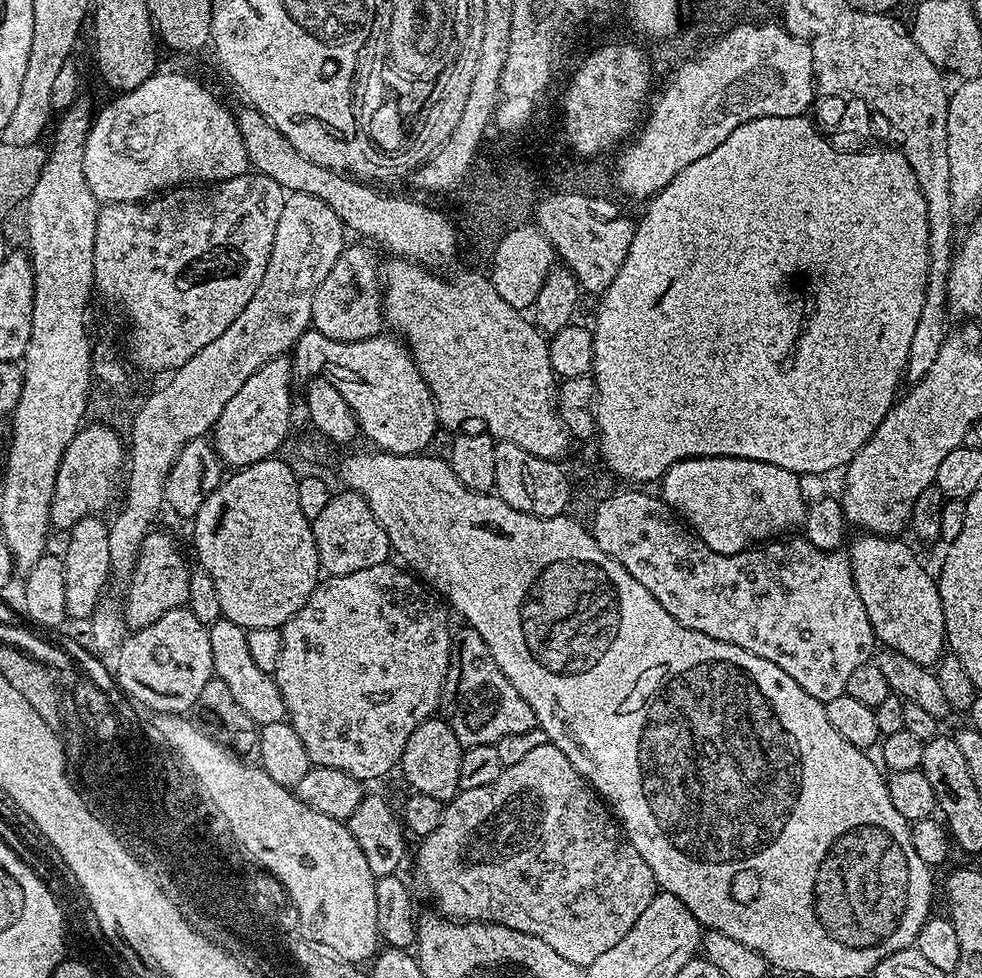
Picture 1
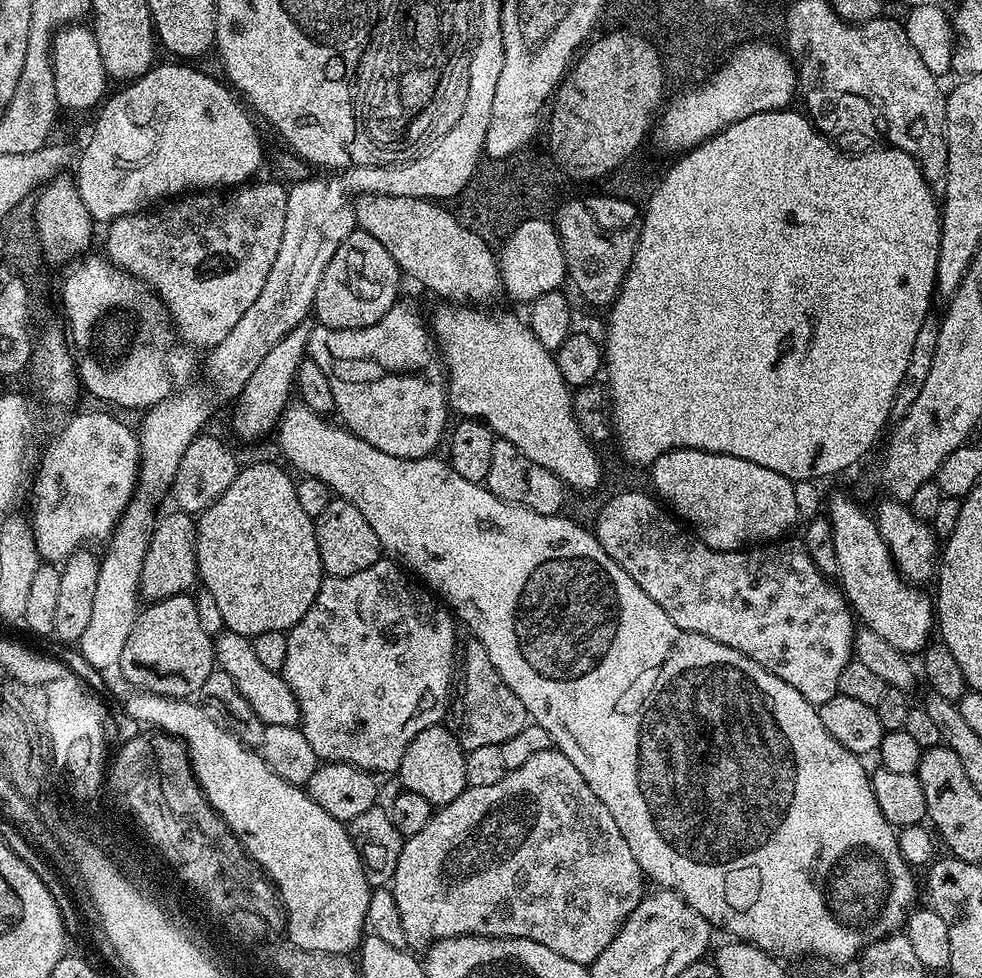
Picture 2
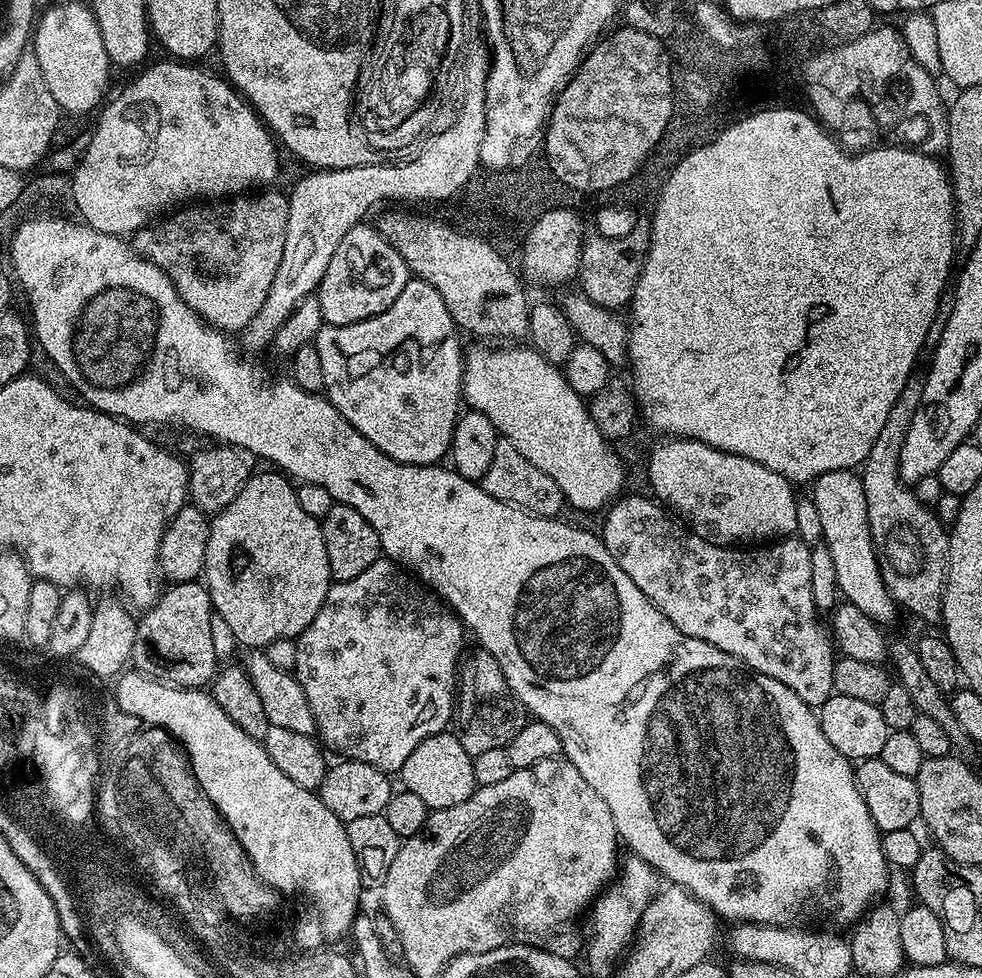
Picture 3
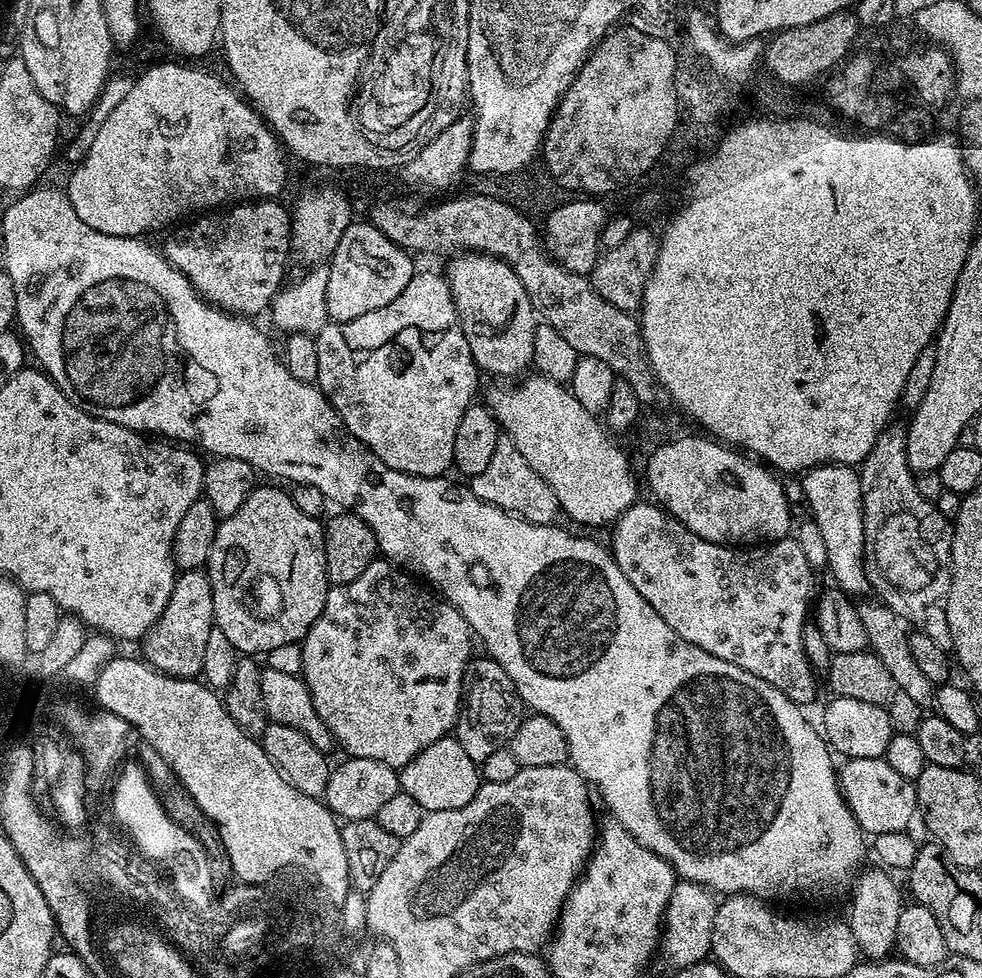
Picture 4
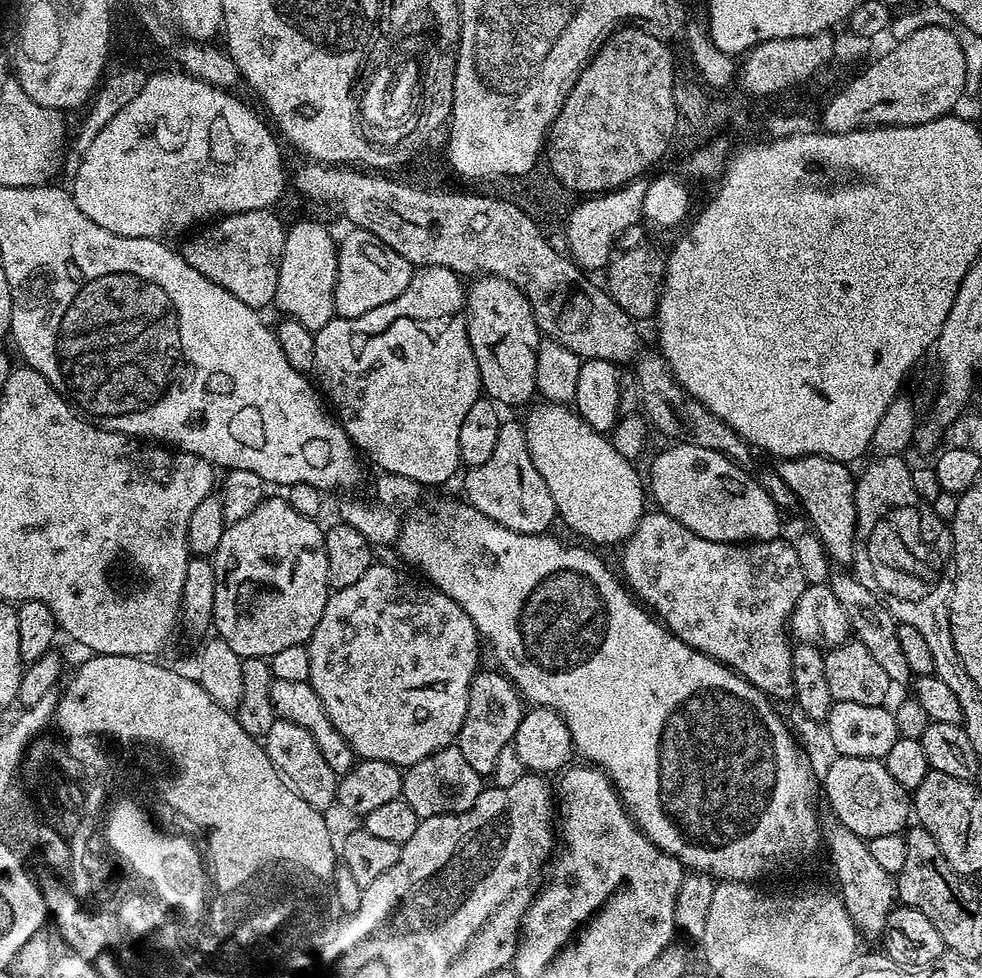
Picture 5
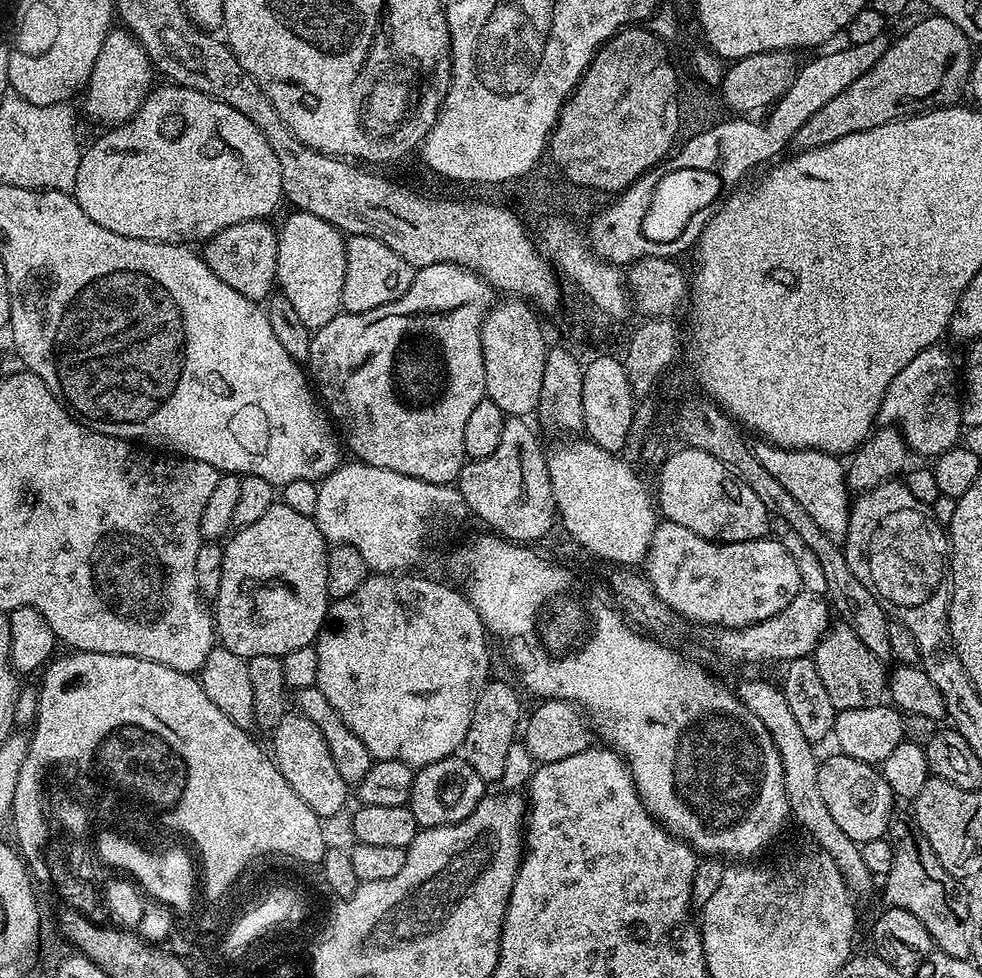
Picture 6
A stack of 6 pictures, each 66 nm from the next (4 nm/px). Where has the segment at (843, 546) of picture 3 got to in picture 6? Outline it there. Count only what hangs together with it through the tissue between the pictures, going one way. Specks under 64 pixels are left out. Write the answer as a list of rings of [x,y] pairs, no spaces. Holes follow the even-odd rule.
[[[760,442],[755,445],[754,451],[758,462],[790,490],[790,495],[802,502],[806,514],[830,534],[834,541],[843,541],[844,535],[848,533],[848,514],[850,511],[850,489],[846,468],[837,457],[829,452],[819,452],[813,448],[778,448],[774,444]]]

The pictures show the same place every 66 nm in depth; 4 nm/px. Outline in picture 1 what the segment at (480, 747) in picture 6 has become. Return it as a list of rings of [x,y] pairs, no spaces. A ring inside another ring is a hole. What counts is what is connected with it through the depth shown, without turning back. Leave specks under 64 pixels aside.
[[[467,626],[460,627],[455,629],[452,638],[452,659],[448,661],[448,677],[444,680],[442,697],[442,712],[454,730],[454,738],[458,738],[465,748],[473,748],[479,744],[496,744],[510,734],[526,734],[526,730],[537,727],[534,710],[530,710],[522,694],[514,690],[510,678],[502,674],[498,662],[494,662],[494,654],[490,654],[486,642],[482,642],[482,634]]]

